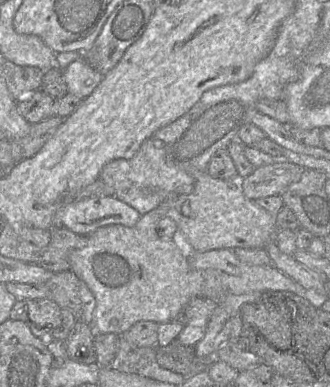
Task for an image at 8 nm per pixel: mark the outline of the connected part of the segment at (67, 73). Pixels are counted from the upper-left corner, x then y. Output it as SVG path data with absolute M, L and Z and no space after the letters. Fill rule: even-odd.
M83 55L71 62L63 73L68 93L82 100L93 92L103 78L101 73L88 64Z

